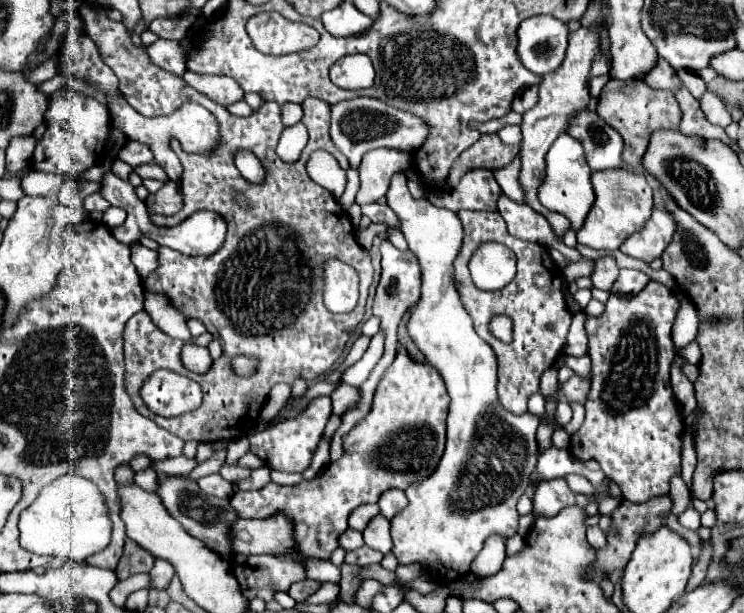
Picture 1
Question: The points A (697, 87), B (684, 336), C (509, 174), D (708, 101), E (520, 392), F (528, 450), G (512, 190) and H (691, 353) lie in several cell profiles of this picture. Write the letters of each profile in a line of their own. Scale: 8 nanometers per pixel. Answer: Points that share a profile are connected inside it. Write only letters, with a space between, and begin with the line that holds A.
A
B
C G
D
E
F
H

